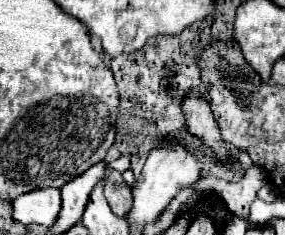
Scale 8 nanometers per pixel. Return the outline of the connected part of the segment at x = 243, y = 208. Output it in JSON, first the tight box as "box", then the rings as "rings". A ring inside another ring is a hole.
{"box":[197,164,269,218],"rings":[[[253,164],[239,182],[229,182],[207,174],[205,178],[197,180],[197,190],[215,190],[231,212],[235,212],[241,218],[247,218],[251,202],[257,198],[259,188],[265,184],[269,184],[267,172],[261,166]]]}

